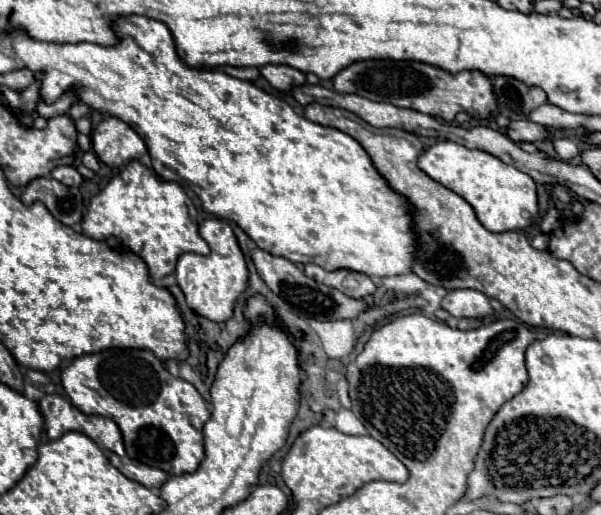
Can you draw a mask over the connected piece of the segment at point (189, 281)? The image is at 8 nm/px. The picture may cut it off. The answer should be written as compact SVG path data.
M206 219L200 223L200 237L208 243L210 255L184 253L176 265L178 287L182 289L188 307L210 319L210 321L228 321L234 313L234 305L238 297L248 289L248 267L244 253L236 241L232 227L222 219Z

